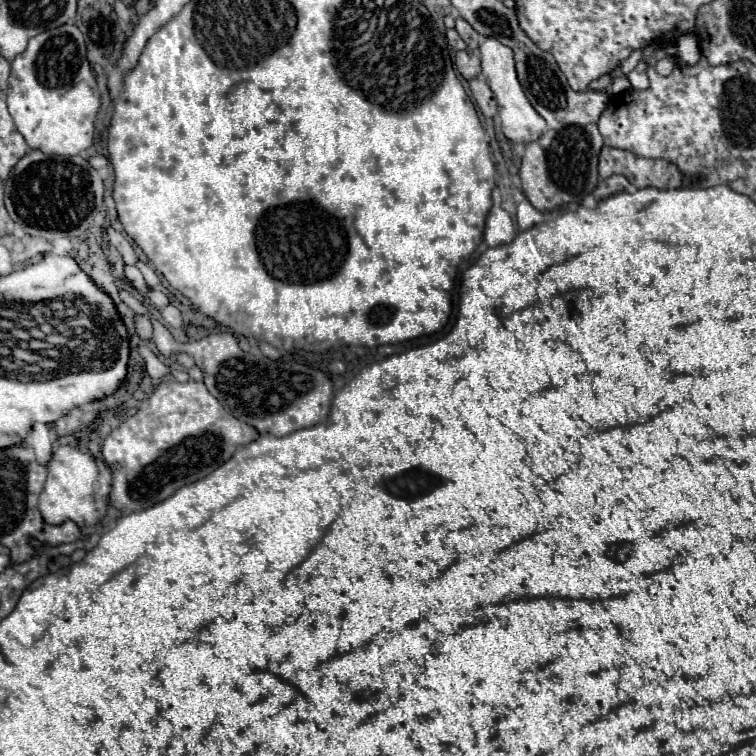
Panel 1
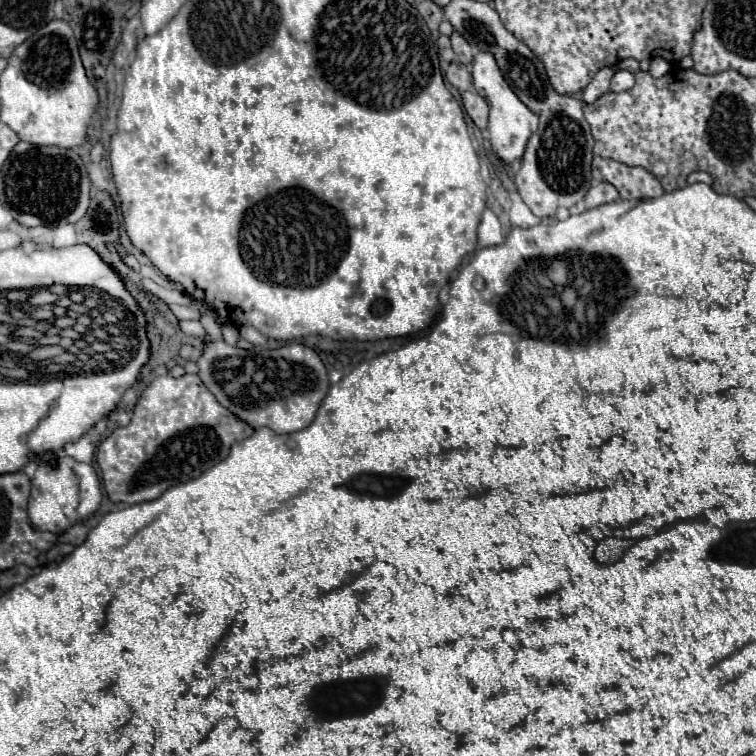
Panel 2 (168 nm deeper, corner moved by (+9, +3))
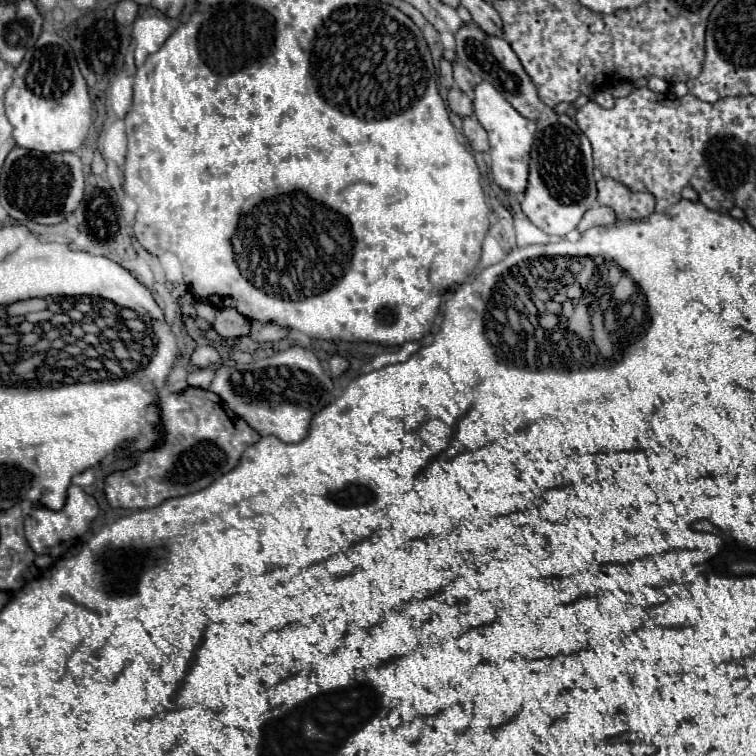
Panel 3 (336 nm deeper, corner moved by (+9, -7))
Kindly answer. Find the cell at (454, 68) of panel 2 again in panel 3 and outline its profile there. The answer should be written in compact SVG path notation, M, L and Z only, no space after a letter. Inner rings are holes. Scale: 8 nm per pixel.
M453 87L453 89L449 91L447 103L449 103L449 109L451 109L455 115L459 115L461 119L473 115L473 101L471 101L471 97L469 97L467 93L459 91L457 87Z

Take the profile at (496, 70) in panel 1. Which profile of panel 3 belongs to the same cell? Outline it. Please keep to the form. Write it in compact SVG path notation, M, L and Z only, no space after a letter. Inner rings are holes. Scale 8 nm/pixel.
M487 81L479 83L473 93L473 109L475 117L481 123L481 127L489 135L489 145L491 145L491 175L493 181L503 189L513 195L523 195L527 189L527 175L529 175L529 151L533 145L533 135L535 135L535 123L519 115L511 103L505 101L505 97Z

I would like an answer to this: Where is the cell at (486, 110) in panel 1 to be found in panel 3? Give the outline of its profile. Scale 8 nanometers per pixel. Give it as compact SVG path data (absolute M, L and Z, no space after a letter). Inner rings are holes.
M465 117L463 119L463 133L469 141L469 145L479 151L479 153L487 153L489 151L489 143L487 143L487 131L479 125L479 121L475 117Z

